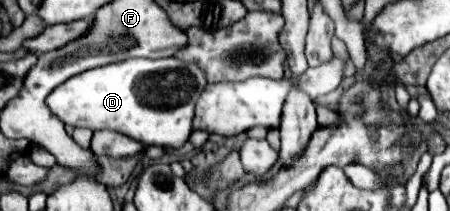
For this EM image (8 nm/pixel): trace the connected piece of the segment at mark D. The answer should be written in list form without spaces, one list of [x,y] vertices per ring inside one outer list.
[[[180,58],[124,60],[72,76],[46,98],[46,104],[70,126],[108,128],[146,146],[180,148],[192,134],[194,106],[206,84],[206,72],[194,62],[182,62]]]

